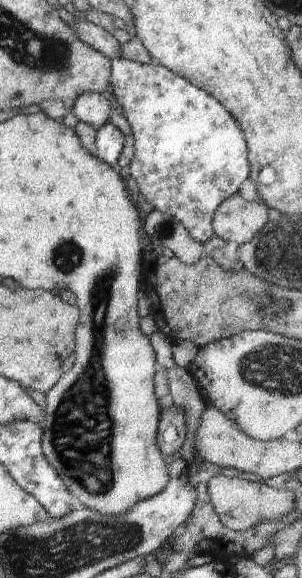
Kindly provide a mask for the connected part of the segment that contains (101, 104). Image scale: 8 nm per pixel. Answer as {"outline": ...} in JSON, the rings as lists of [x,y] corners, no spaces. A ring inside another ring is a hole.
{"outline":[[[101,91],[87,93],[77,98],[73,113],[81,121],[91,124],[98,130],[112,120],[113,104]]]}

